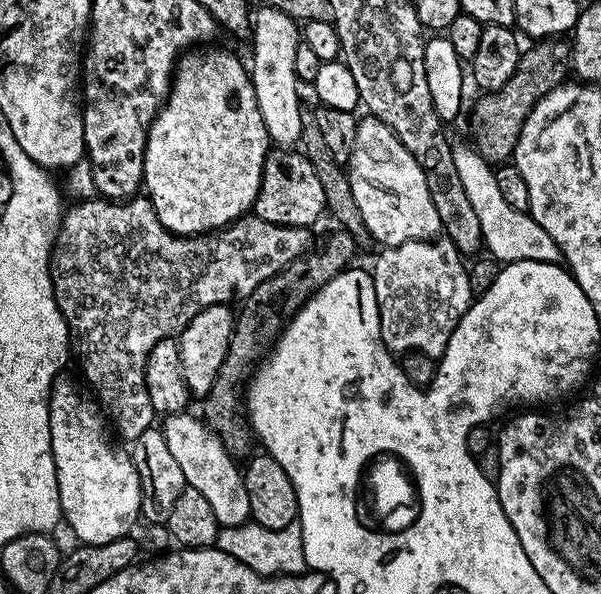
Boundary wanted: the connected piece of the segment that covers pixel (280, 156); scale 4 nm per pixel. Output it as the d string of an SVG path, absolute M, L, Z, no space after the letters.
M273 149L265 156L259 193L251 208L263 221L288 227L312 228L320 215L326 214L323 184L307 156L297 149Z

